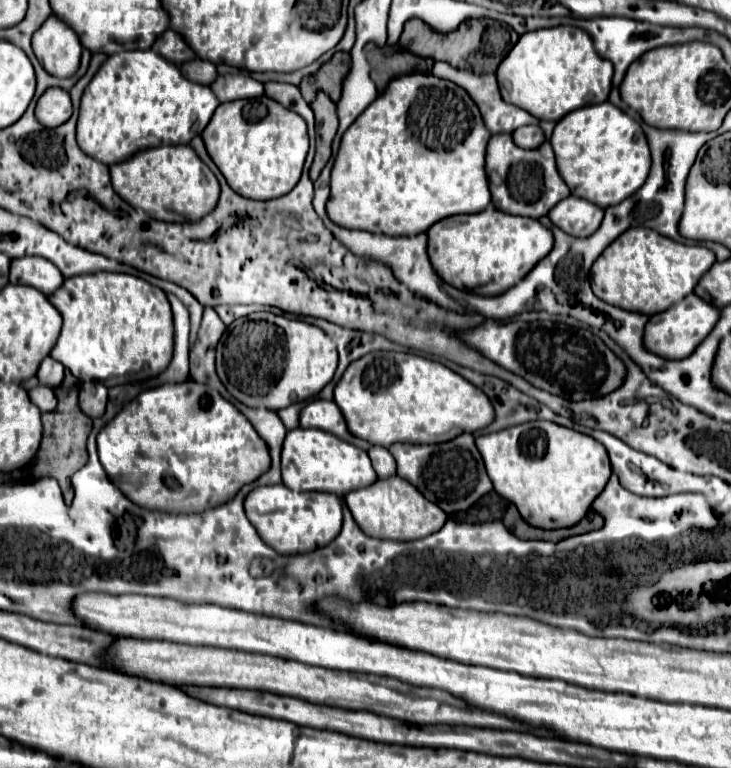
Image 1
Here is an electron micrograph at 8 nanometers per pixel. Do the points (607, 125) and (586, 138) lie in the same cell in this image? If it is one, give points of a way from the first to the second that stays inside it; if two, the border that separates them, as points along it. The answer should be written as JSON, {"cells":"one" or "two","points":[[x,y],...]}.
{"cells":"one","points":[[592,131]]}

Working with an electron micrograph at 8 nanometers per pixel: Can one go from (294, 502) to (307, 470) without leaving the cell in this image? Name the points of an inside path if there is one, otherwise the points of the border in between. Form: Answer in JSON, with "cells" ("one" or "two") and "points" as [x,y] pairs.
{"cells":"two","points":[[283,483],[284,485],[286,485],[286,487],[289,487],[294,491],[323,491],[335,493],[336,495],[338,495],[338,497],[343,498]]}

